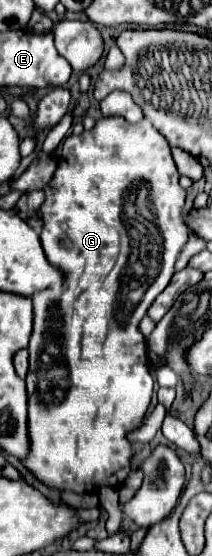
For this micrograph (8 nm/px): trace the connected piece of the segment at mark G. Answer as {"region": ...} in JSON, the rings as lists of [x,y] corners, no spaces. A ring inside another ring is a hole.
{"region":[[[100,119],[96,121],[96,127],[92,131],[84,131],[82,135],[70,135],[64,141],[62,147],[62,155],[58,161],[58,171],[54,173],[52,181],[44,187],[46,193],[46,201],[40,207],[42,219],[44,219],[44,229],[40,233],[40,241],[42,241],[42,249],[46,259],[62,271],[62,291],[56,295],[48,295],[48,291],[36,291],[32,295],[34,301],[34,331],[30,337],[30,369],[28,369],[28,377],[26,377],[26,387],[28,387],[28,431],[32,435],[32,451],[28,455],[28,459],[24,459],[24,465],[30,469],[30,473],[56,489],[70,489],[74,493],[92,493],[98,491],[104,485],[112,485],[112,487],[120,487],[124,483],[124,479],[130,473],[130,457],[132,457],[132,447],[130,443],[124,439],[124,435],[128,431],[132,431],[132,427],[140,425],[140,419],[146,415],[146,409],[150,405],[152,399],[152,387],[154,387],[154,379],[150,373],[150,361],[148,361],[148,353],[146,353],[146,339],[138,329],[138,323],[142,321],[142,317],[146,315],[148,307],[152,305],[152,301],[166,289],[166,285],[170,283],[172,275],[174,275],[174,263],[184,247],[184,243],[188,241],[188,227],[182,215],[182,207],[184,207],[184,197],[186,191],[180,187],[178,183],[180,175],[176,169],[176,163],[172,159],[170,153],[170,145],[168,141],[152,127],[152,123],[148,121],[140,121],[140,123],[124,123],[124,119]]]}

